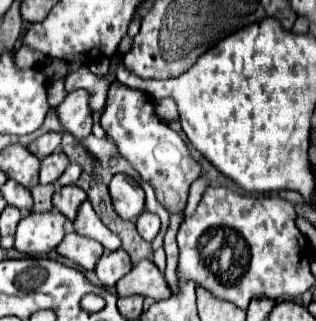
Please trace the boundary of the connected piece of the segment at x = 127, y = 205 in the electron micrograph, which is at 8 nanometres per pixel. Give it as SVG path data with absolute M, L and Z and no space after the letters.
M123 173L113 175L113 179L109 183L109 193L113 199L113 207L117 209L117 213L123 219L133 221L143 213L145 193L139 187L139 183L135 179L131 179L129 175L123 175Z

